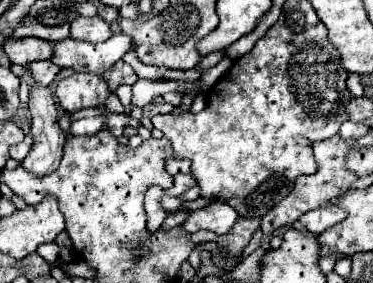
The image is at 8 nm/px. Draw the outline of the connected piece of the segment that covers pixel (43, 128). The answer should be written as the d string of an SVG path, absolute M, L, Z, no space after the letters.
M29 67L23 69L23 79L29 85L29 109L31 109L31 135L35 139L35 145L31 149L31 153L25 157L25 161L21 163L31 175L35 177L43 177L49 175L53 171L57 171L59 163L61 163L61 155L63 155L63 143L65 143L65 133L61 131L61 127L57 125L57 105L55 105L55 97L51 93L49 87L39 87L31 81L29 75Z

